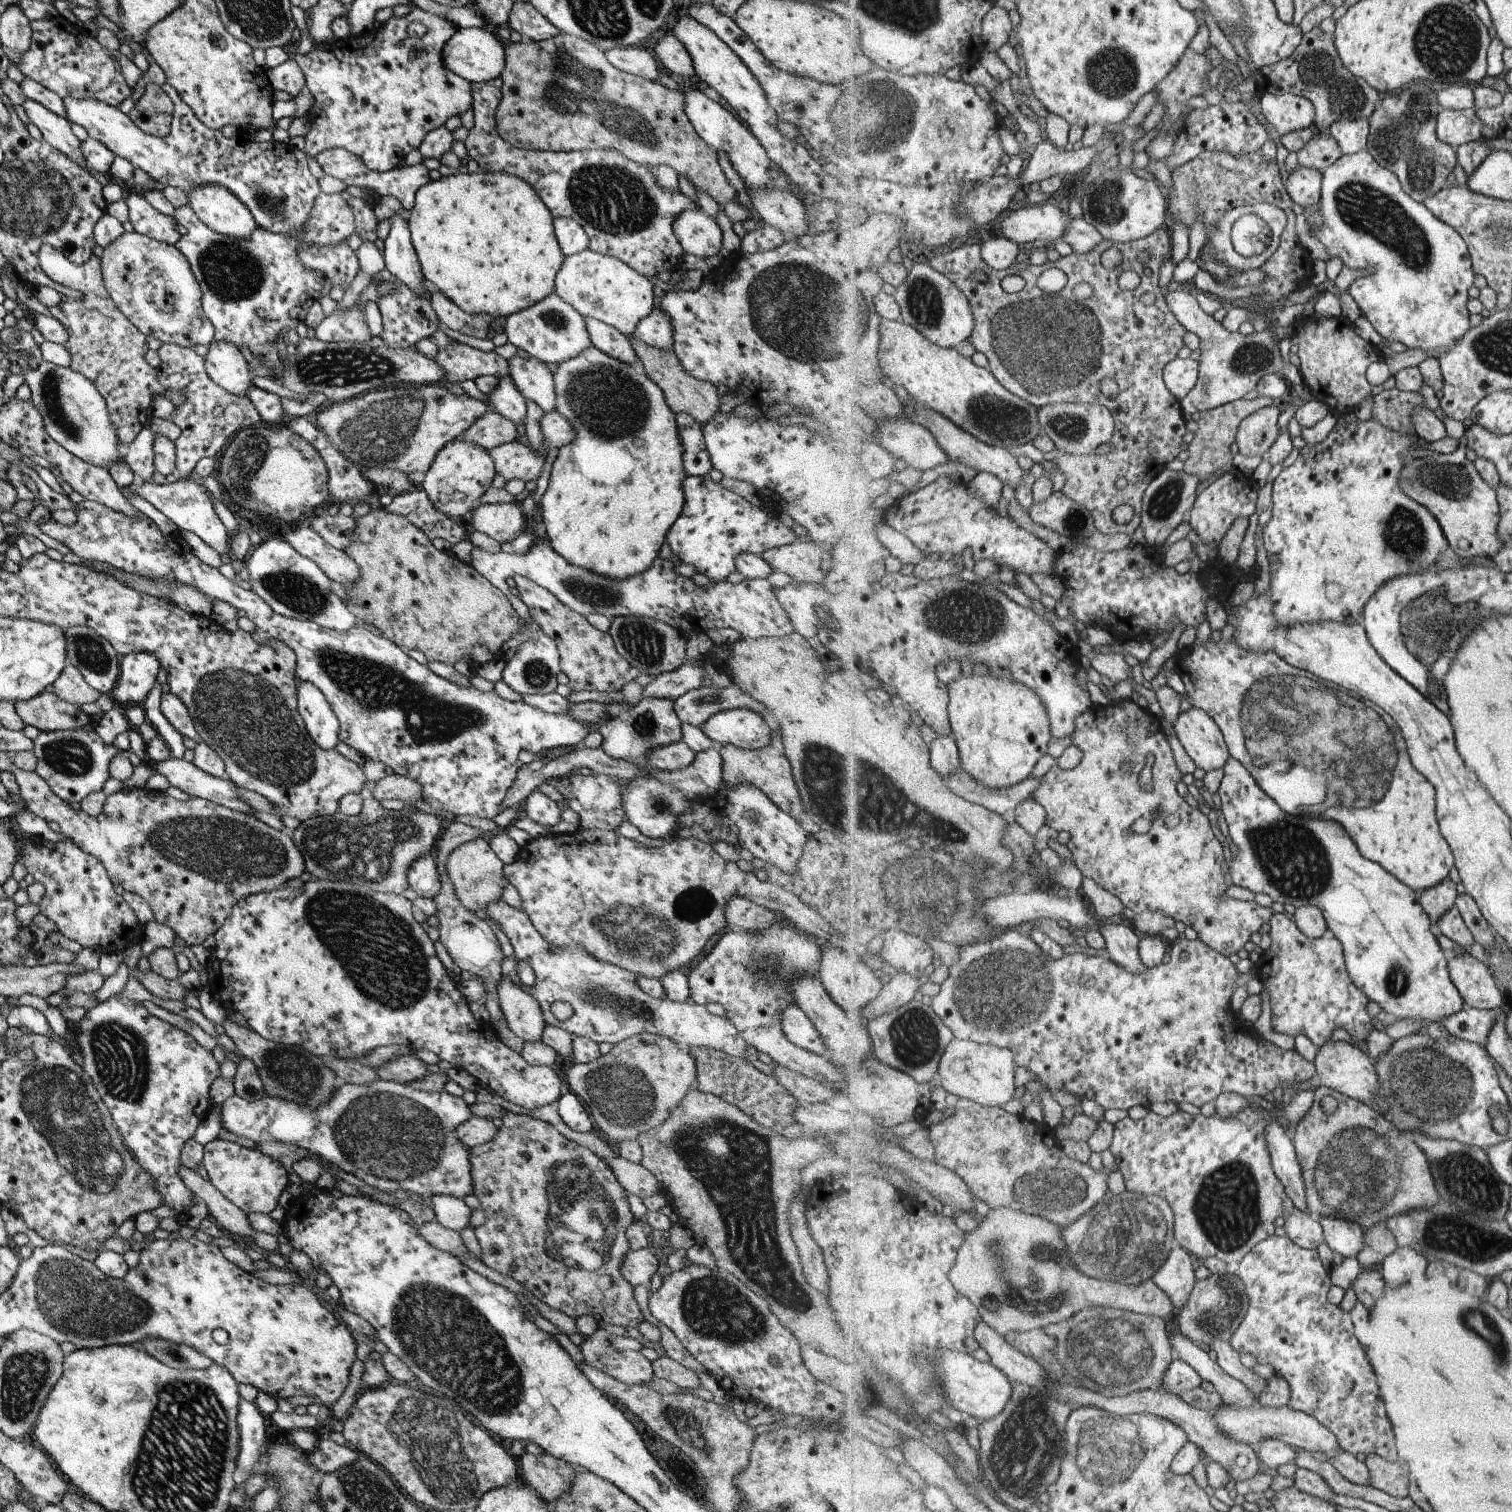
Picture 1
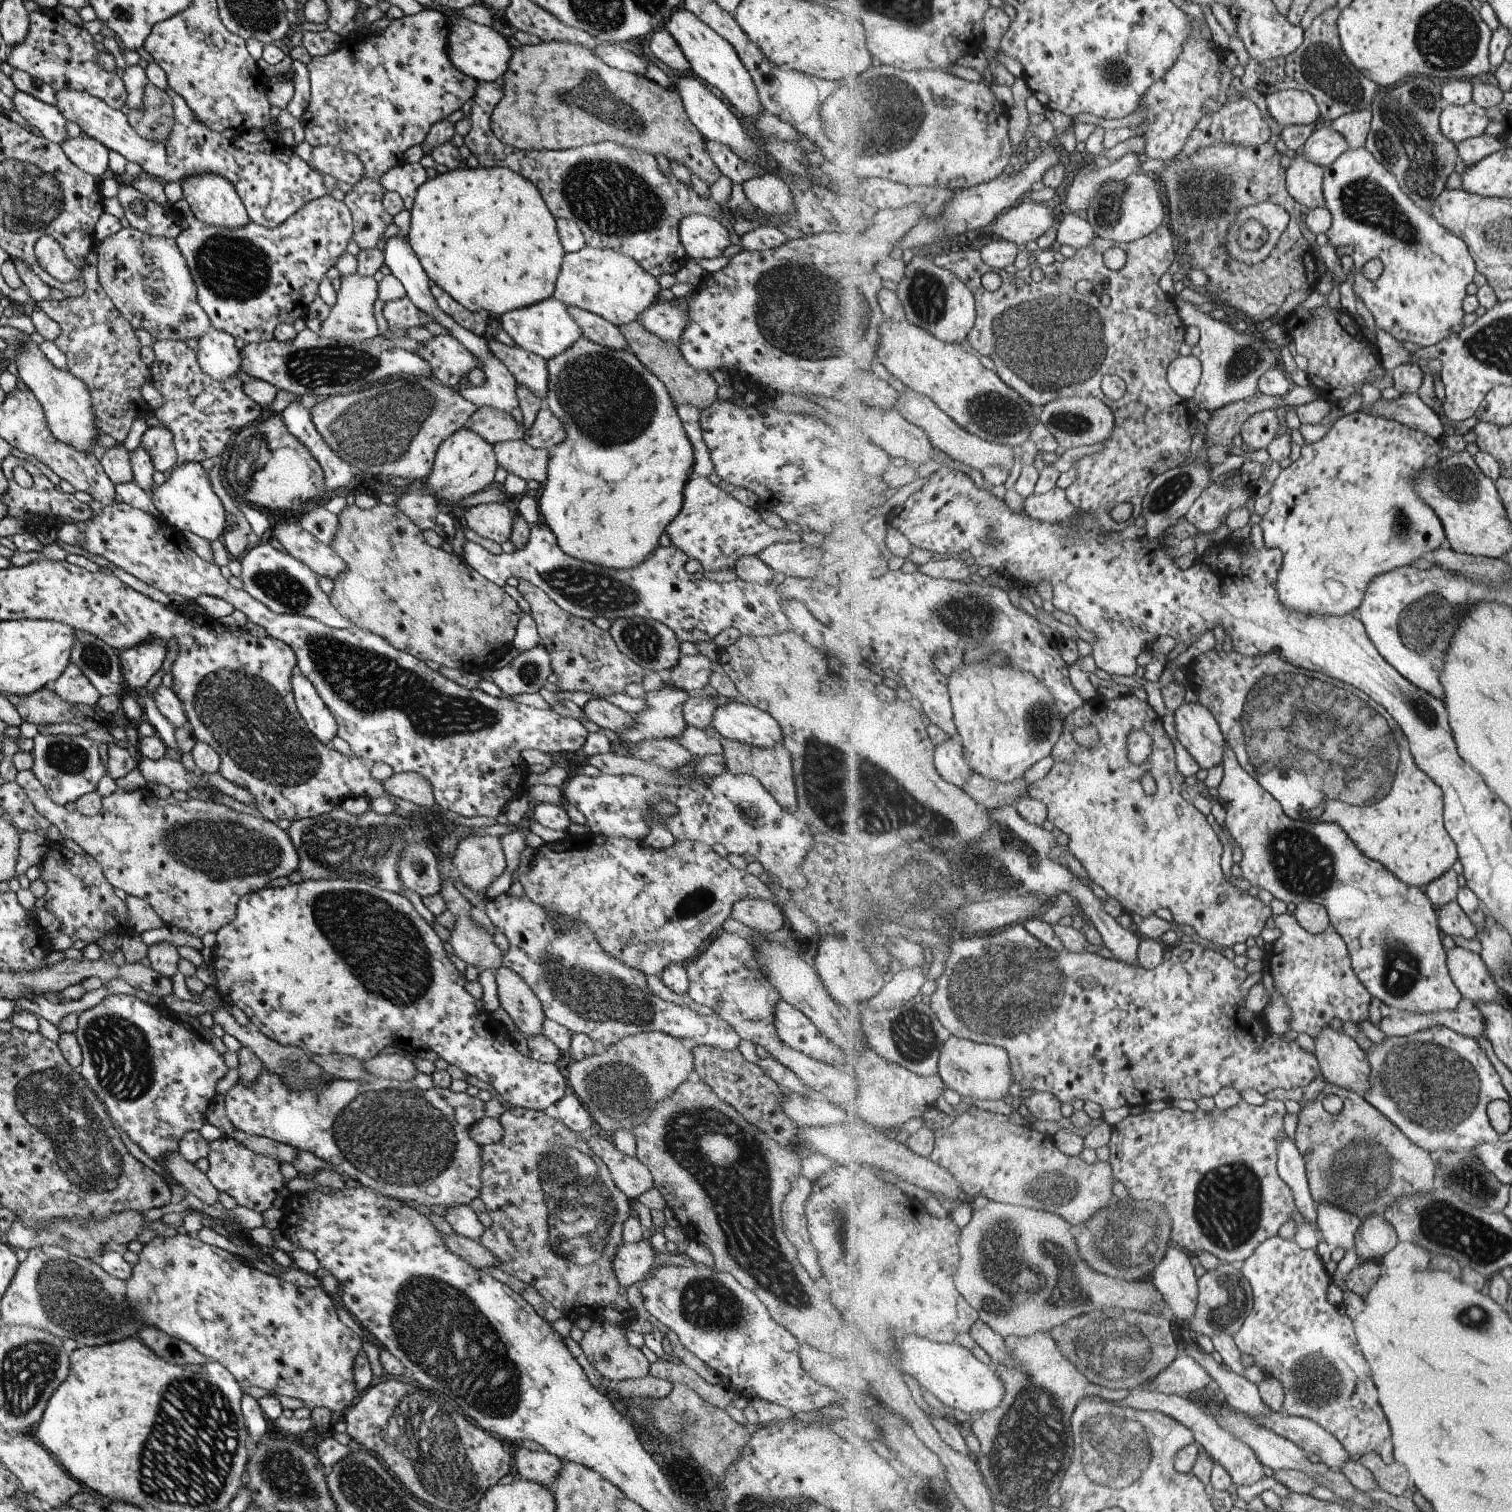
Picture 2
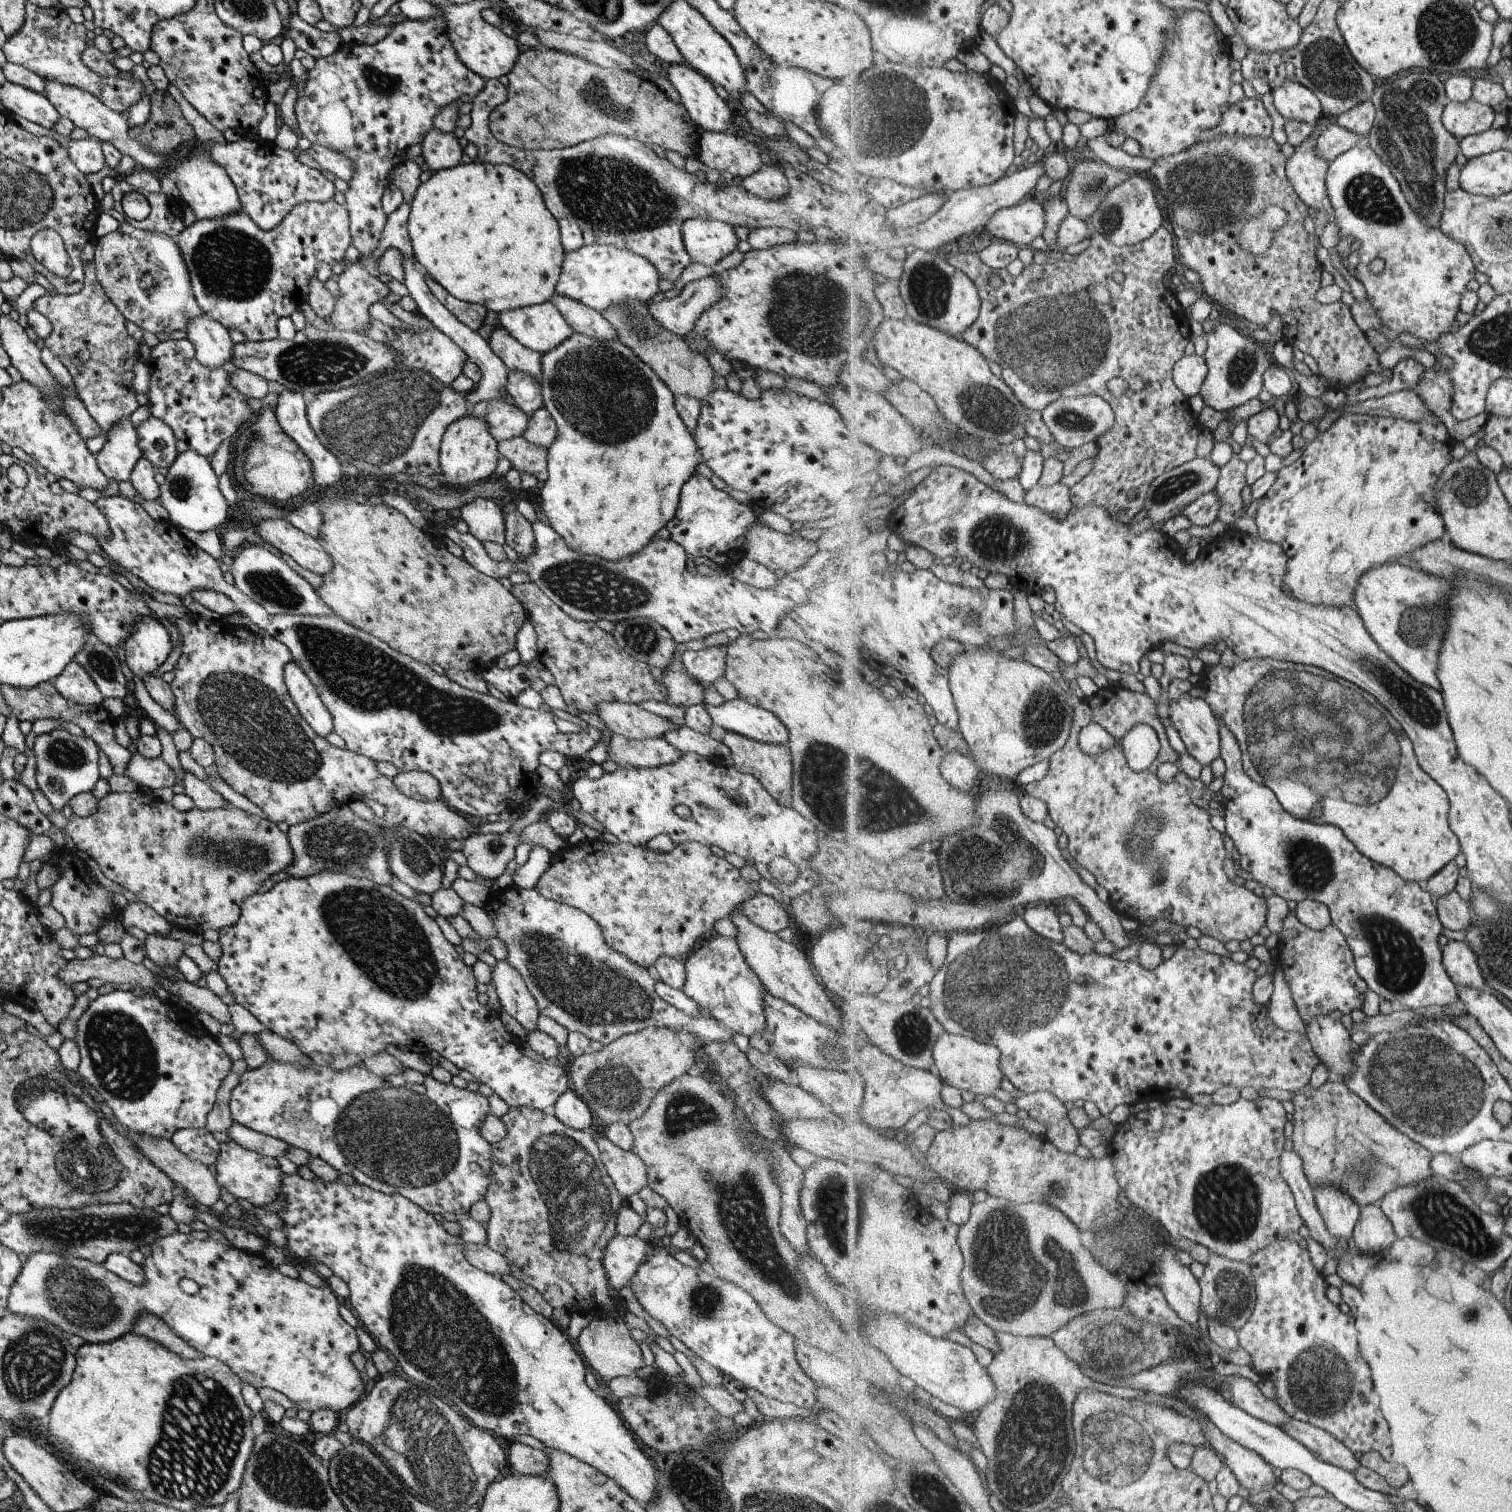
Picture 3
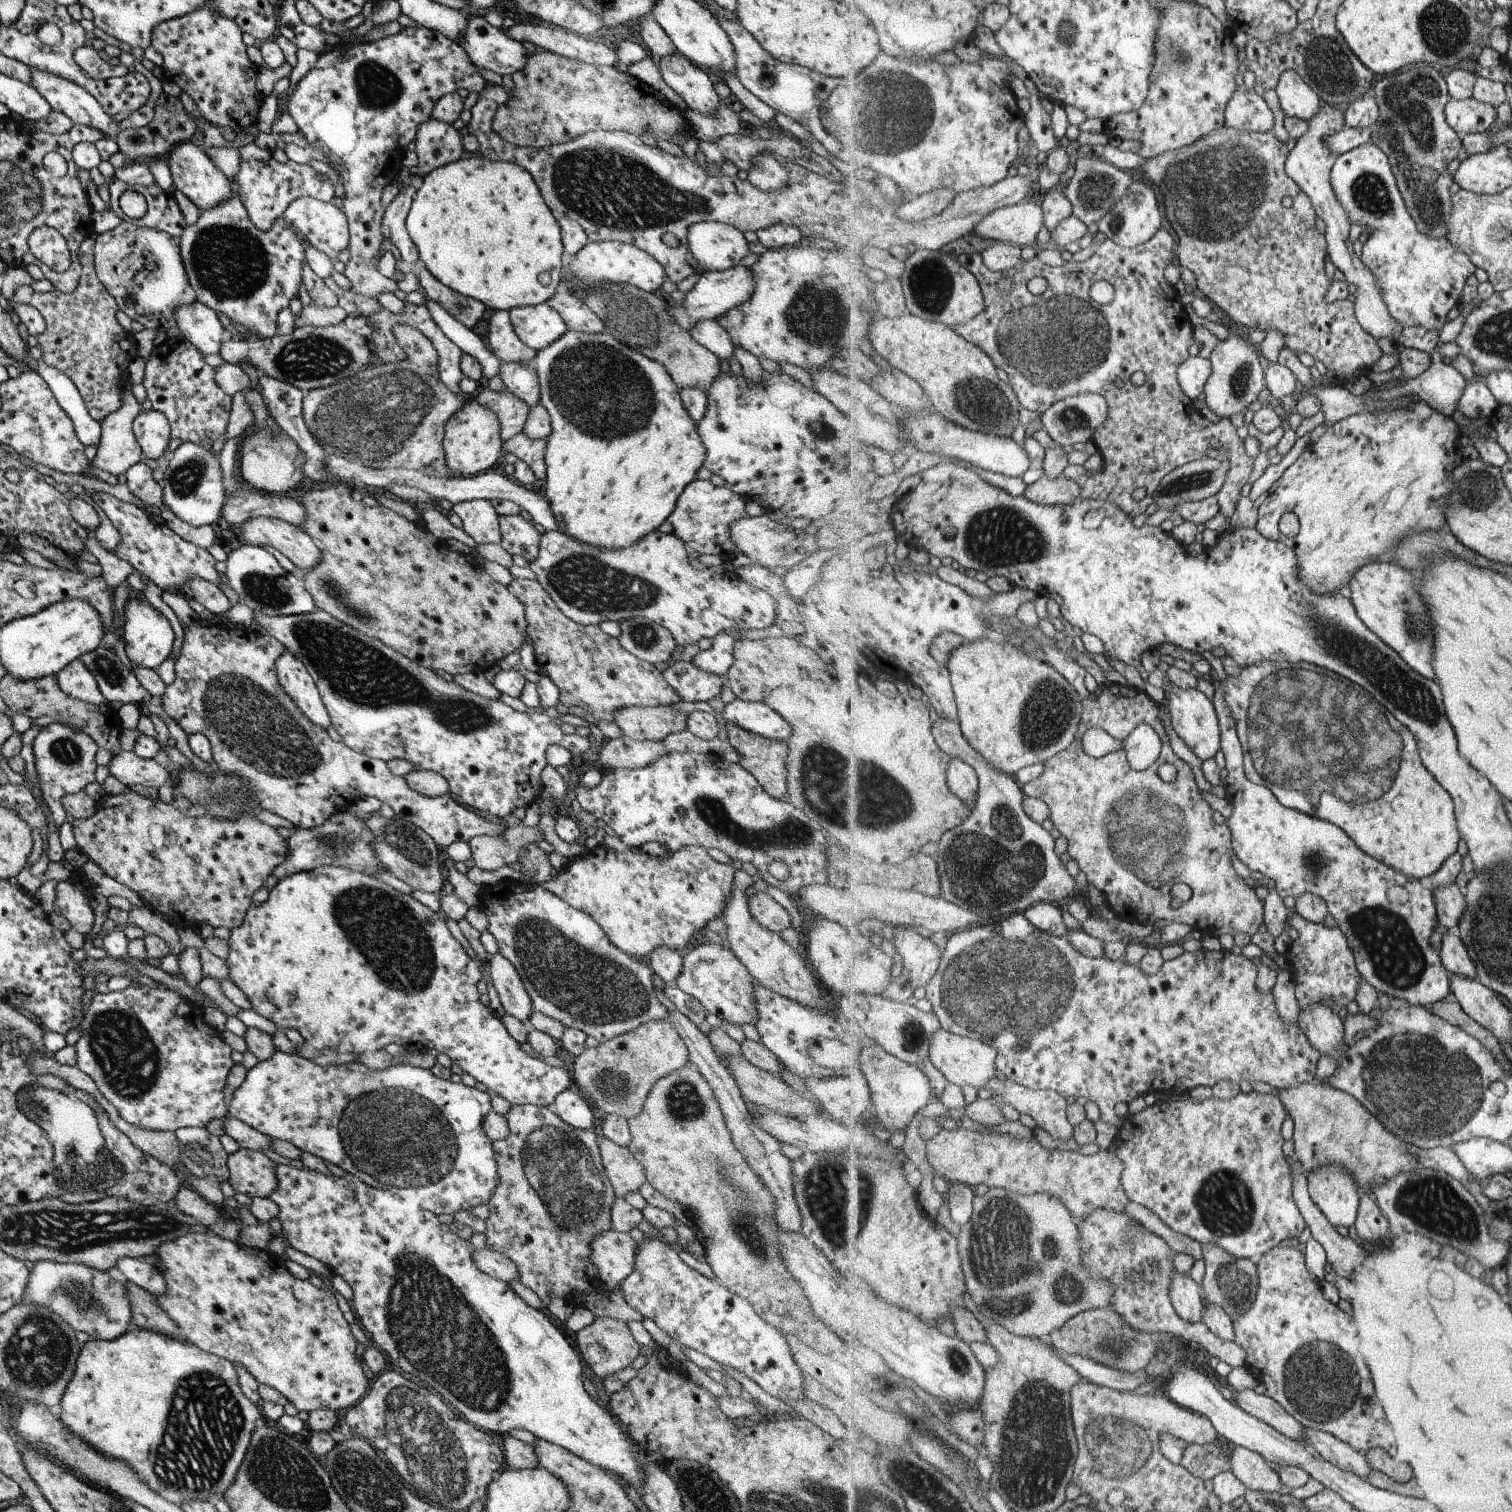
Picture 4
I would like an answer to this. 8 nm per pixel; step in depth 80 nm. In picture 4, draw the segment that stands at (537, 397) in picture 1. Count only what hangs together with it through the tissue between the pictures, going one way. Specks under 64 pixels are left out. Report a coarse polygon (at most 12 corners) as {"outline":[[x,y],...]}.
{"outline":[[508,310],[493,311],[489,350],[499,361],[531,363],[536,353],[516,337]]}

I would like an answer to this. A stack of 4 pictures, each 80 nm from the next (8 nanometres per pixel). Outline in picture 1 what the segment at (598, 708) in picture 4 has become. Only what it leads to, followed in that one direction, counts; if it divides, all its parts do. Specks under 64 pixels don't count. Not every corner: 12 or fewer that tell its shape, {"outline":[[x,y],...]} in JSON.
{"outline":[[529,578],[517,597],[555,642],[572,691],[616,692],[639,675],[608,632]]}

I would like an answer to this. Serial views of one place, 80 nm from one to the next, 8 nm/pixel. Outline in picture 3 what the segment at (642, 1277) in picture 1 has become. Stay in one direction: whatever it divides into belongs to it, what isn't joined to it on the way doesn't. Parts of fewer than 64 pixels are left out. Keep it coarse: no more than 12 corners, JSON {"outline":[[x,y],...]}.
{"outline":[[615,1232],[600,1258],[608,1285],[627,1286],[650,1242]]}

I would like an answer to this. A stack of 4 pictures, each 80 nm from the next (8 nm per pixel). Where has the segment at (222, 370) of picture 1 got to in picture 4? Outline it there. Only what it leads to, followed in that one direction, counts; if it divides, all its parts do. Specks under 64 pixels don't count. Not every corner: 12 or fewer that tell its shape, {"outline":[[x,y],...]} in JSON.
{"outline":[[196,300],[174,308],[179,337],[218,354],[226,333]]}

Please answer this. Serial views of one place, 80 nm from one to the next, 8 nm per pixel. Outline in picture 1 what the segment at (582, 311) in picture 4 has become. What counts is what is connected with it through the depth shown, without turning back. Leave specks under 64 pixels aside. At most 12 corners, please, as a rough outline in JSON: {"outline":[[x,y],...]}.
{"outline":[[583,317],[594,348],[623,364],[637,360],[613,326]]}

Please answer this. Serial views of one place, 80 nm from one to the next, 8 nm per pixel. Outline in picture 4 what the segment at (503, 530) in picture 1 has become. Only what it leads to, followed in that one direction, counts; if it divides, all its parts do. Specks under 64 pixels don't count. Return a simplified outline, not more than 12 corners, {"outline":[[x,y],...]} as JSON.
{"outline":[[485,499],[450,506],[477,545],[499,544],[498,514]]}

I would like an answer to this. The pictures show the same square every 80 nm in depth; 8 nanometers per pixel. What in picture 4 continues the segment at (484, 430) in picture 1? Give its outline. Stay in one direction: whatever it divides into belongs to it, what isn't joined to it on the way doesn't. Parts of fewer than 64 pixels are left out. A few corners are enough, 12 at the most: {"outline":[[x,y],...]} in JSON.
{"outline":[[505,389],[475,400],[496,414],[501,440],[522,431],[530,408]]}

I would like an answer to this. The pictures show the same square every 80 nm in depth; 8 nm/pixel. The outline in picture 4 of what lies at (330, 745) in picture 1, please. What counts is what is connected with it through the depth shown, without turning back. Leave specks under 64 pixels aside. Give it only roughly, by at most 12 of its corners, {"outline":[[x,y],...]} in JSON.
{"outline":[[289,651],[275,659],[278,683],[313,724],[329,726],[306,668]]}

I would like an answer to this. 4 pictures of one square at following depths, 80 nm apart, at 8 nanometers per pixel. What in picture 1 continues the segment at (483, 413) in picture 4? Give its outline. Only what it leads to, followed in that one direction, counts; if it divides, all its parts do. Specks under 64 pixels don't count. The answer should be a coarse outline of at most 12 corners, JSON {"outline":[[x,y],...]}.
{"outline":[[446,443],[421,488],[458,522],[479,504],[495,470],[486,450]]}

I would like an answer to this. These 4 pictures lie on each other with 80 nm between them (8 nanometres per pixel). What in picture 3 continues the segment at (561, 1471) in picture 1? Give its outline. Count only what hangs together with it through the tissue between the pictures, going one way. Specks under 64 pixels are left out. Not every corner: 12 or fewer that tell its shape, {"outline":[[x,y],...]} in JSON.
{"outline":[[513,1441],[504,1444],[508,1470],[543,1475],[545,1452]]}

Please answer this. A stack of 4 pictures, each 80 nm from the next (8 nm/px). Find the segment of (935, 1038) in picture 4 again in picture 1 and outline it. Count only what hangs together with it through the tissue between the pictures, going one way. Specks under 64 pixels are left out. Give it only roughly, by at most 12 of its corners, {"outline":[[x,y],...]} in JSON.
{"outline":[[955,1038],[938,1083],[985,1107],[1015,1096],[1009,1048]]}

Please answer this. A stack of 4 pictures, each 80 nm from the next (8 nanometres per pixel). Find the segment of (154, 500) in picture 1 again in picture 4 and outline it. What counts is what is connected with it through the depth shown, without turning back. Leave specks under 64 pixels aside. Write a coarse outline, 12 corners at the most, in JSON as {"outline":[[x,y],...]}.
{"outline":[[185,441],[162,464],[162,504],[213,524],[224,489],[218,456]]}

